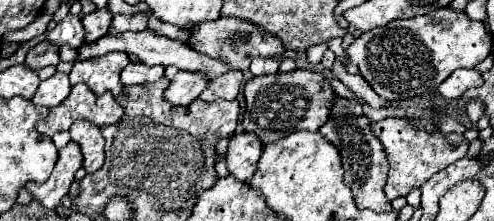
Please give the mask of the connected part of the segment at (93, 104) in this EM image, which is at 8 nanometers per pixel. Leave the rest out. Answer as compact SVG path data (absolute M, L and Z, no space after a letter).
M86 84L72 86L70 96L56 108L50 110L46 120L36 124L36 130L44 136L54 136L56 132L64 132L78 118L90 120L96 126L116 124L122 118L122 106L116 104L114 96L108 92L102 96L94 96Z

